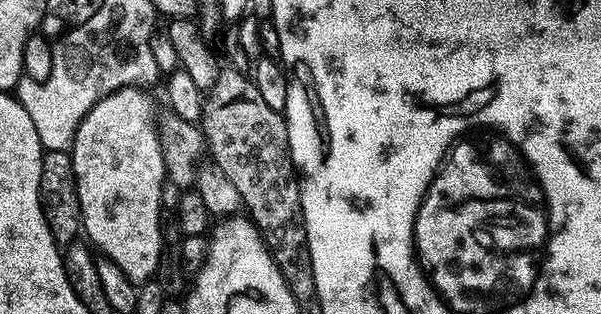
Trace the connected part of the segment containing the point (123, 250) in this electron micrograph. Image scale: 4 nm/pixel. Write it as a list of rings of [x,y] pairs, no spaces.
[[[127,85],[121,87],[119,91],[113,91],[112,94],[105,95],[99,103],[92,105],[92,109],[87,113],[78,127],[78,132],[74,138],[74,146],[70,151],[70,160],[74,166],[74,180],[76,181],[76,189],[78,190],[80,205],[82,206],[82,225],[84,235],[87,235],[85,238],[99,252],[102,250],[101,254],[105,258],[111,259],[136,285],[153,280],[155,278],[154,270],[157,269],[158,262],[162,259],[162,183],[165,184],[167,182],[166,165],[164,163],[164,153],[162,152],[160,119],[159,116],[154,116],[154,103],[150,100],[150,95],[146,91],[149,90],[143,89],[138,85]]]

